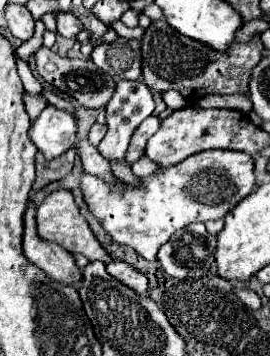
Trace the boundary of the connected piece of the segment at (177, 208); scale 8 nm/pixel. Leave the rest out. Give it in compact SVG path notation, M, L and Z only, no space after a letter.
M205 150L201 154L193 154L165 172L155 172L153 176L141 180L139 188L127 186L123 194L113 192L109 184L97 176L81 176L85 202L99 218L107 234L111 234L115 242L131 246L145 260L155 260L157 250L175 230L181 230L191 222L223 218L253 190L253 186L253 156L235 150Z

